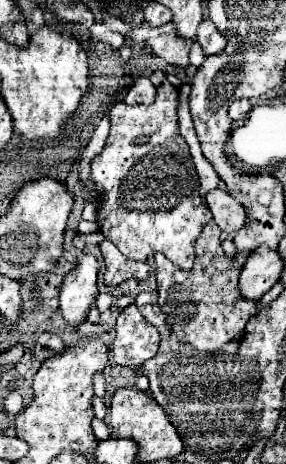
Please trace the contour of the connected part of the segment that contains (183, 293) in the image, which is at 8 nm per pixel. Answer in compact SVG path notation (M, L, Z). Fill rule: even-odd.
M208 222L196 240L196 262L192 270L174 268L162 254L154 256L154 274L160 294L160 310L168 318L168 326L176 332L182 342L192 344L202 352L216 352L222 344L230 342L244 332L246 322L258 312L258 302L240 296L238 276L244 262L224 254L220 246L220 228L216 222Z

